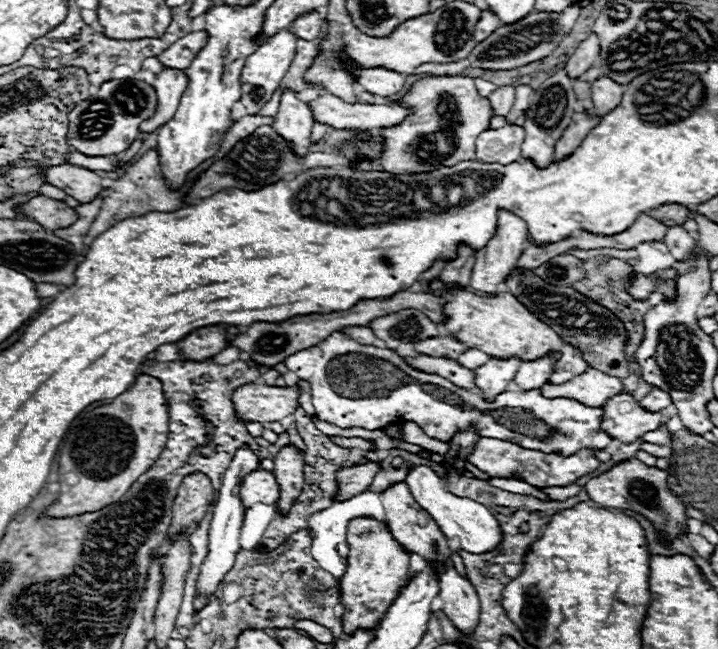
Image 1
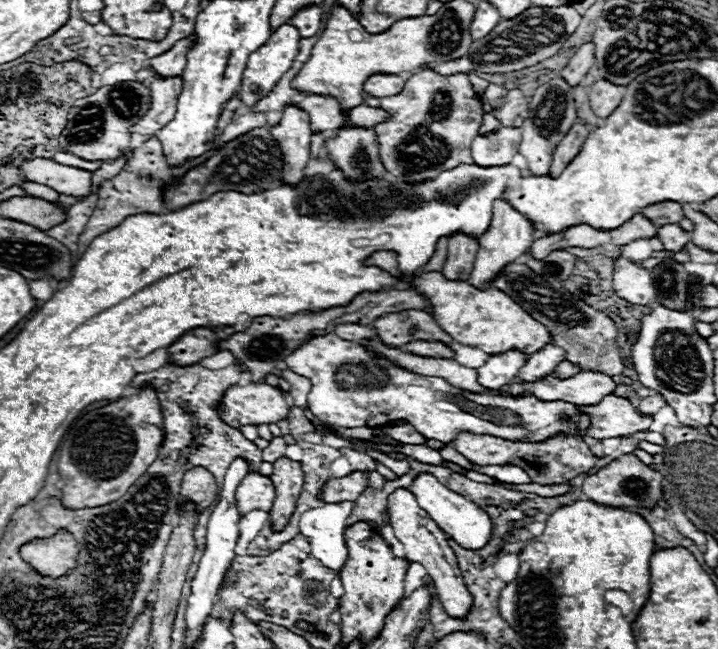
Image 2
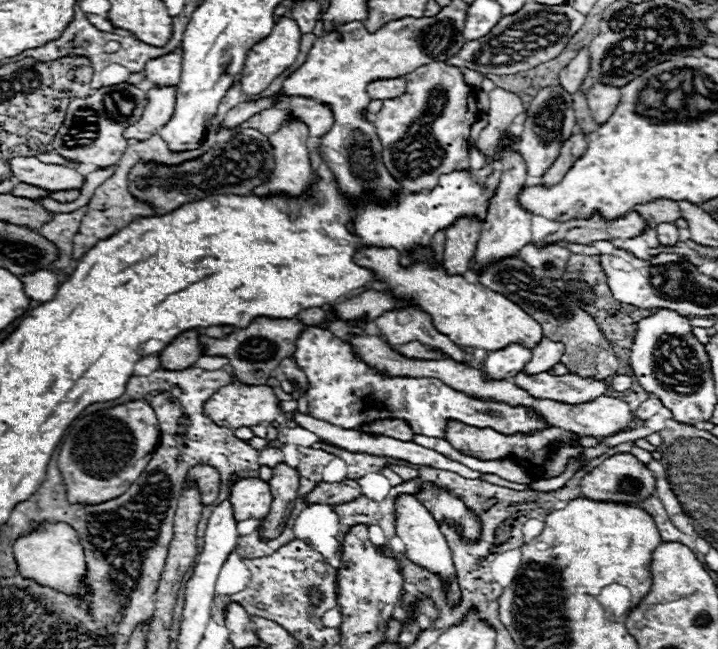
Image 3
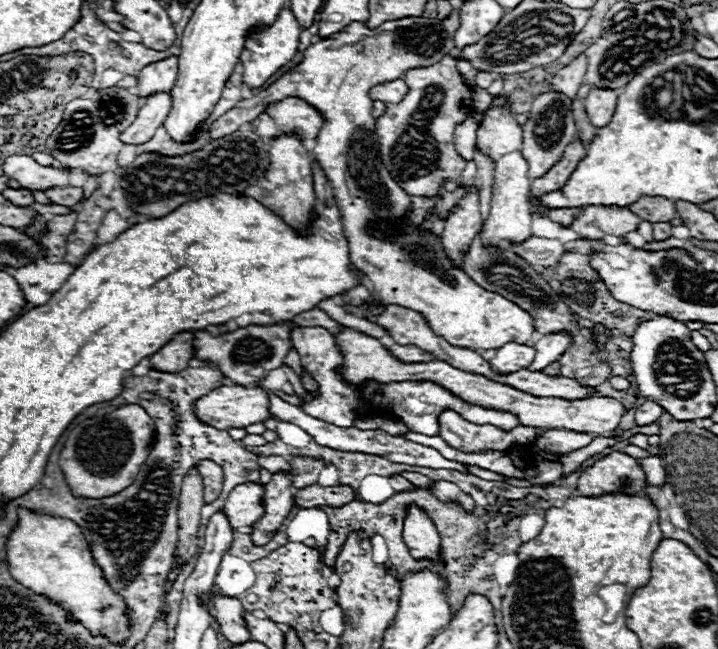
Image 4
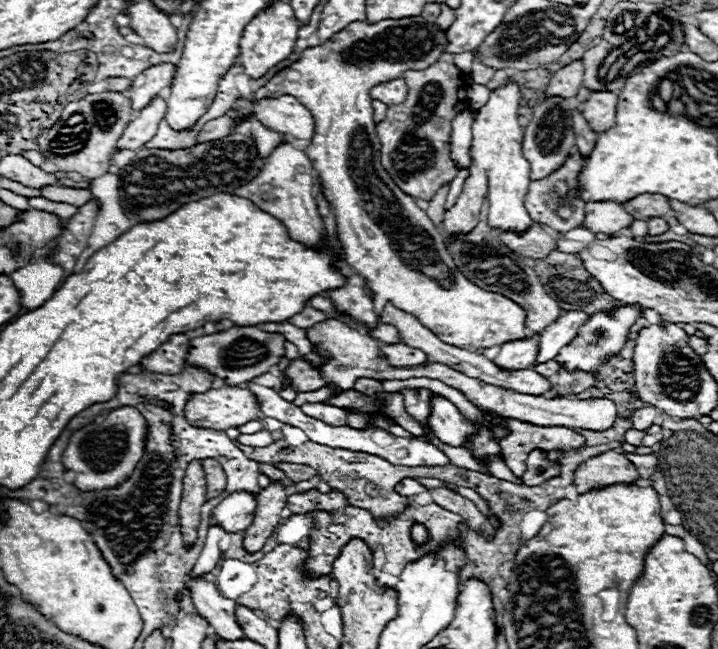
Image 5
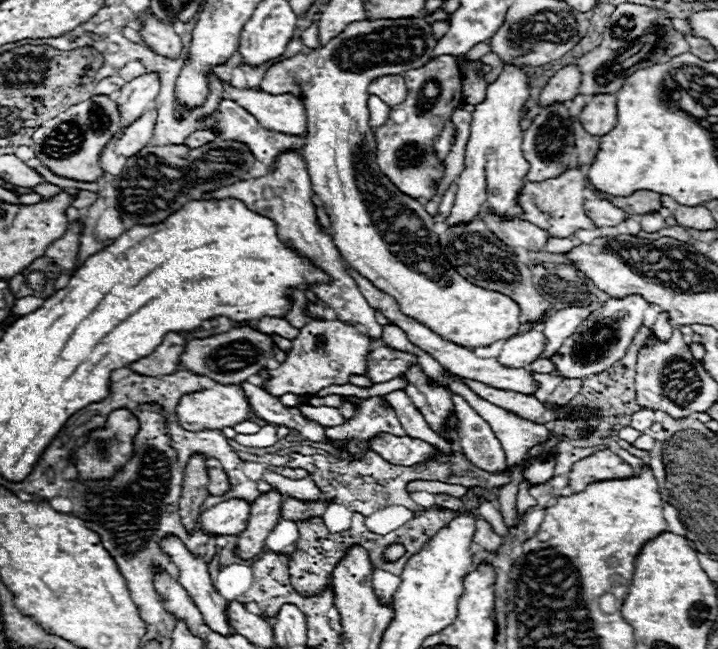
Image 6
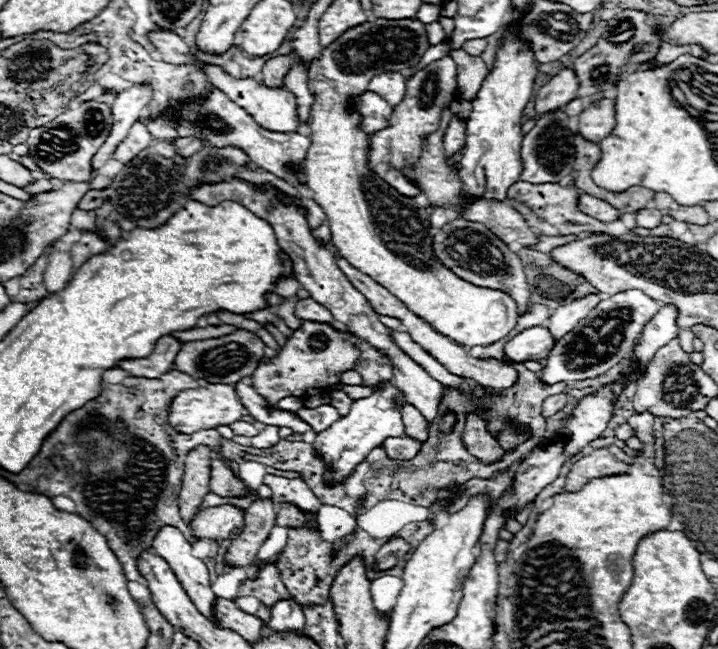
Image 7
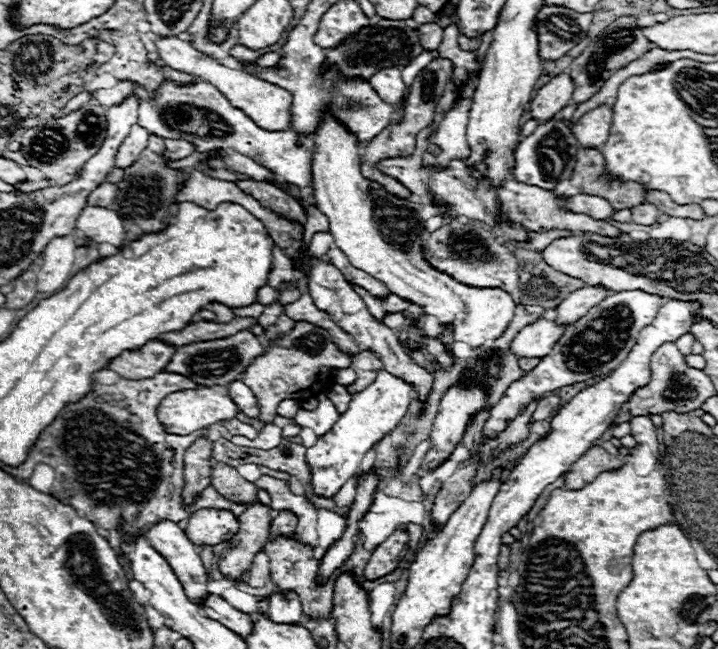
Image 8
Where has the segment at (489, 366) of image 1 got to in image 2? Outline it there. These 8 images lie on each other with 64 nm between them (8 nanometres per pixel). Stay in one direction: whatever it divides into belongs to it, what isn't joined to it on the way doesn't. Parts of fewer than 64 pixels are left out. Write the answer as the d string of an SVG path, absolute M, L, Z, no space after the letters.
M510 350L500 356L490 356L484 366L478 368L478 382L482 382L488 390L500 390L504 384L512 382L522 364L526 362L526 354L520 350Z

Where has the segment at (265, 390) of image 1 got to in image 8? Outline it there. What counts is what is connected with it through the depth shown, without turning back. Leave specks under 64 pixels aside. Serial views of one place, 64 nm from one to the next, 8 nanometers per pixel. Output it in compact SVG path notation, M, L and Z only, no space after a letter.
M210 386L210 388L196 388L196 390L180 390L164 398L164 402L158 406L160 422L170 430L170 434L192 434L194 430L208 428L218 422L226 422L236 418L236 414L242 412L234 400L230 398L228 386Z

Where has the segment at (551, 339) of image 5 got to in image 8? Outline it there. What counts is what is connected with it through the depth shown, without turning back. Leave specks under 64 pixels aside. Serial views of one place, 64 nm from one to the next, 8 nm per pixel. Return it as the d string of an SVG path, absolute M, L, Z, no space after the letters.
M586 286L582 290L576 290L574 294L570 294L570 298L562 300L562 304L556 308L556 316L554 322L560 328L568 328L572 326L576 320L580 320L590 308L598 306L598 302L602 302L610 292L602 290L600 286Z

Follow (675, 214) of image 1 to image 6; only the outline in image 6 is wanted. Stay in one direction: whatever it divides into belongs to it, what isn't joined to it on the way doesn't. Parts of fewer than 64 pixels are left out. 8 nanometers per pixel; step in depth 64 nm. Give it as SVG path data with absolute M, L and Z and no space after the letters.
M638 190L626 198L612 198L610 202L614 202L614 206L626 210L632 216L642 216L648 212L660 212L664 208L660 202L660 194L654 194L648 190Z

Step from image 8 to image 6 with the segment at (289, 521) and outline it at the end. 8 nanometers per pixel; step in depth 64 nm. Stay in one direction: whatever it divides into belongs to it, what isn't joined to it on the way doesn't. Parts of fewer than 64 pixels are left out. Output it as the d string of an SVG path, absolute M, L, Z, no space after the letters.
M286 498L282 502L282 518L284 520L306 520L310 516L322 516L330 504L332 502L326 502L326 500L304 502L296 498Z

